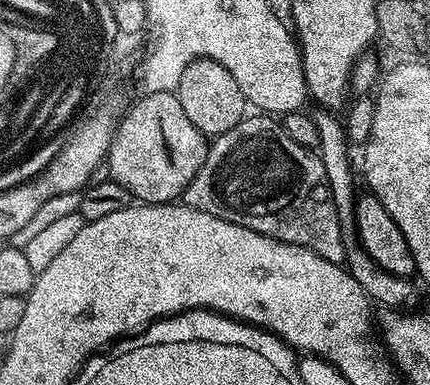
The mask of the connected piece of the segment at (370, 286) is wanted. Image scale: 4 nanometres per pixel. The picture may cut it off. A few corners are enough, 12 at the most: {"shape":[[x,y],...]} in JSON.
{"shape":[[326,108],[310,121],[340,225],[345,267],[388,309],[410,301],[407,278],[375,264],[358,240],[358,189],[343,122]]}

